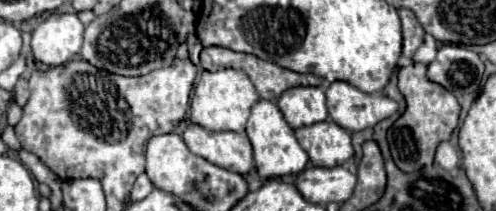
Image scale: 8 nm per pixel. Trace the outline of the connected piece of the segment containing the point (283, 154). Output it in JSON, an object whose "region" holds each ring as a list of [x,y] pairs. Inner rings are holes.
{"region":[[[264,99],[258,101],[252,107],[252,115],[246,123],[246,133],[248,133],[248,139],[254,147],[254,163],[256,163],[258,175],[262,179],[282,177],[282,175],[292,175],[292,173],[304,171],[304,167],[308,163],[308,155],[300,147],[300,143],[296,141],[294,129],[286,123],[286,119],[284,119],[284,115],[276,103],[264,101]]]}

